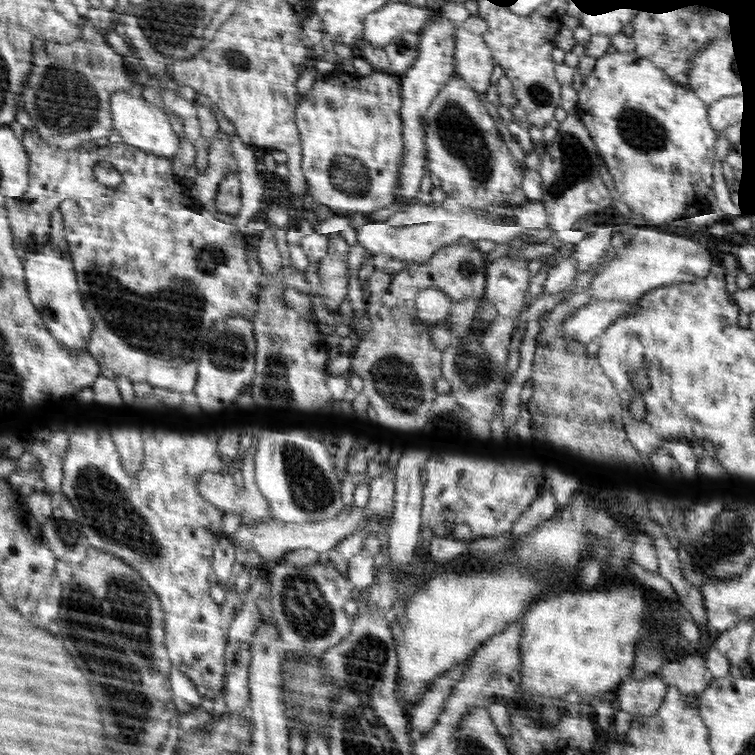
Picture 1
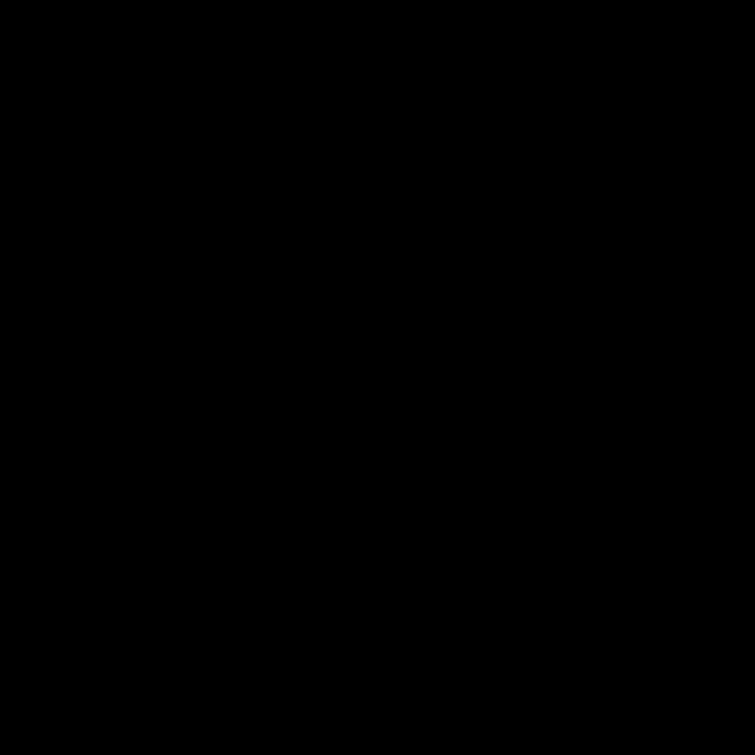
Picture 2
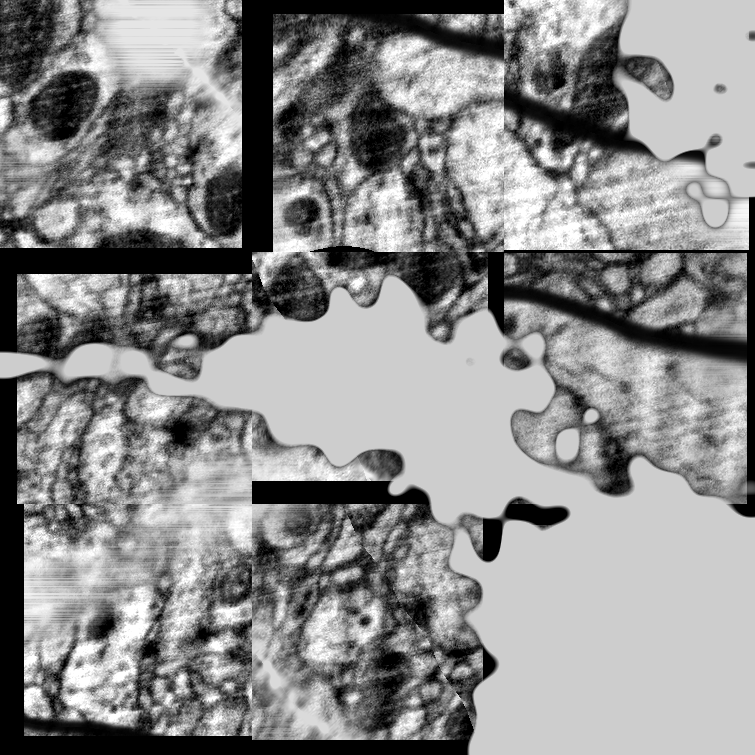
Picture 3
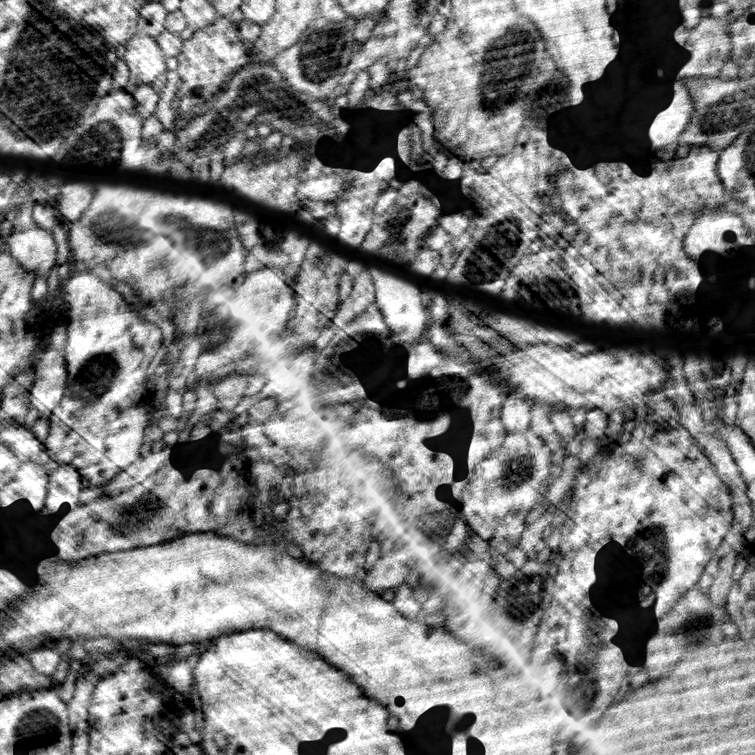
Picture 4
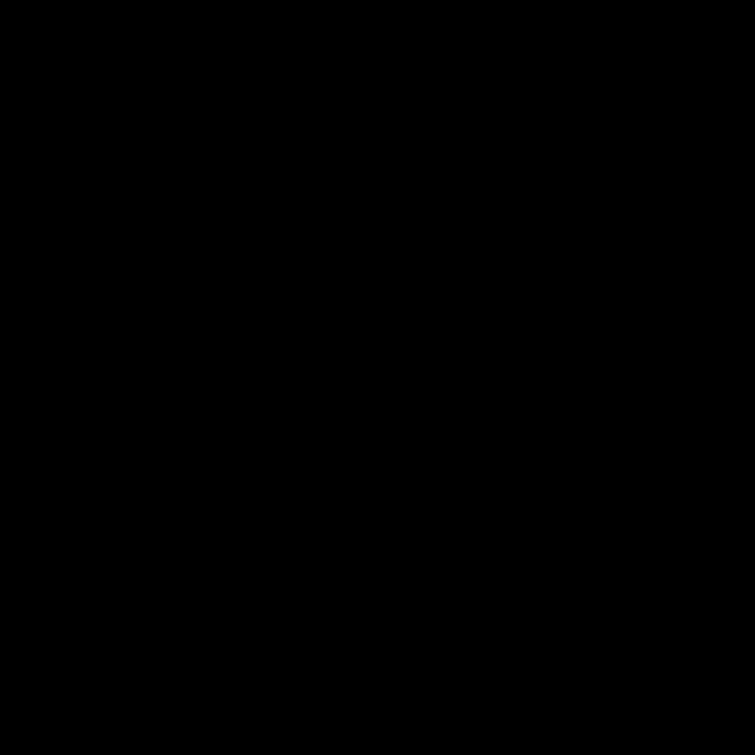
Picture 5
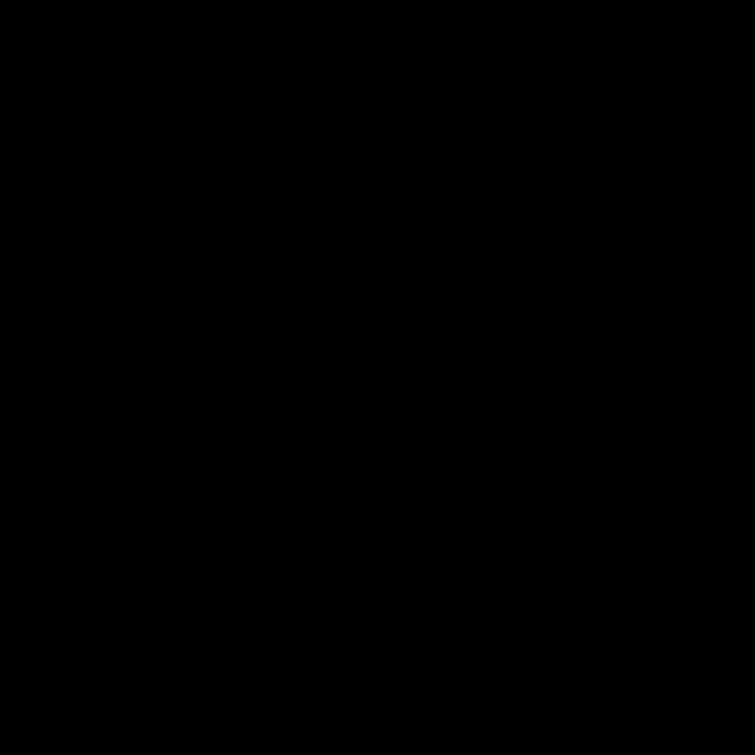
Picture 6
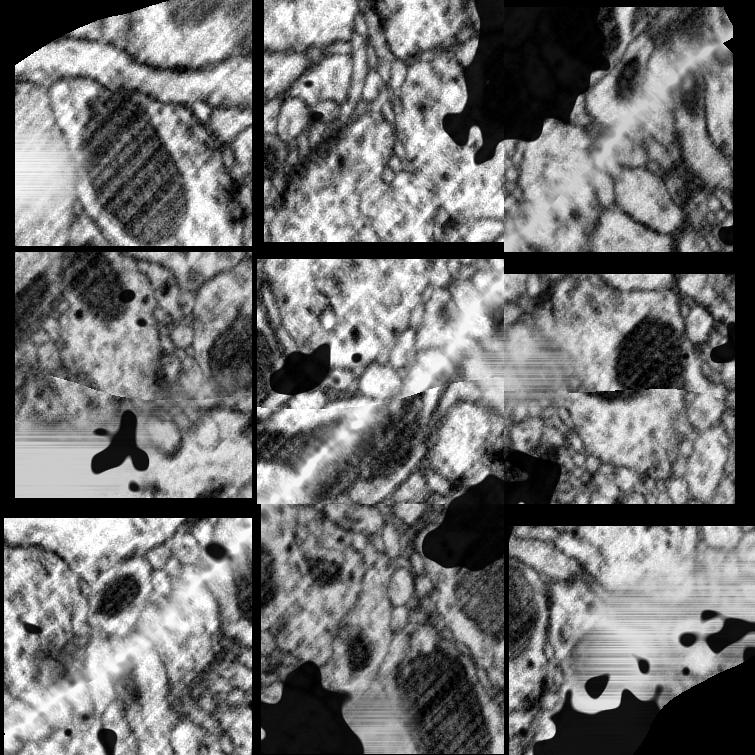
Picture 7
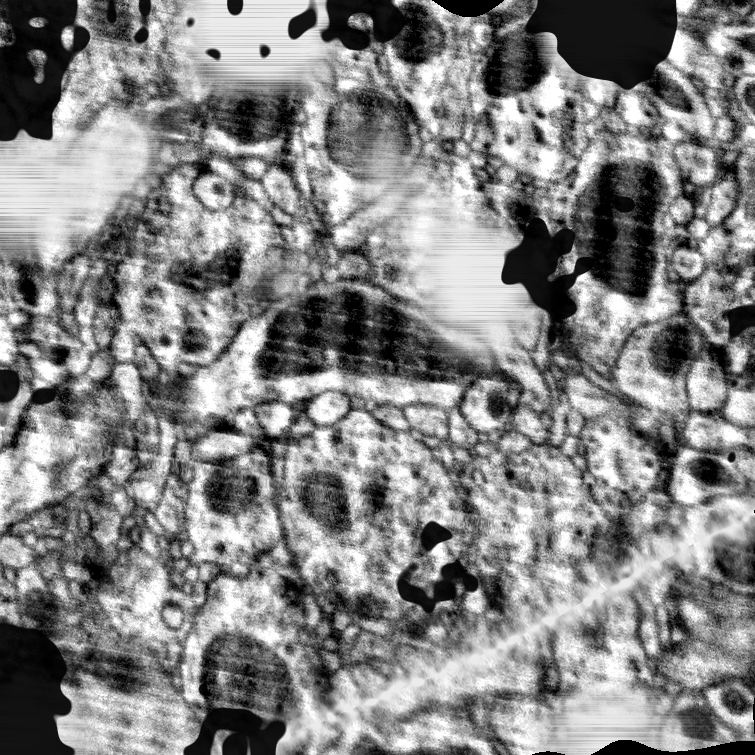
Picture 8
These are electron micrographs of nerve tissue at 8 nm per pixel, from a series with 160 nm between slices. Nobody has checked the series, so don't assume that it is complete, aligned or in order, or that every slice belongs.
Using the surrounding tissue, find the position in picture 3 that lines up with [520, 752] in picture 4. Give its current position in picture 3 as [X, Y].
[507, 222]

